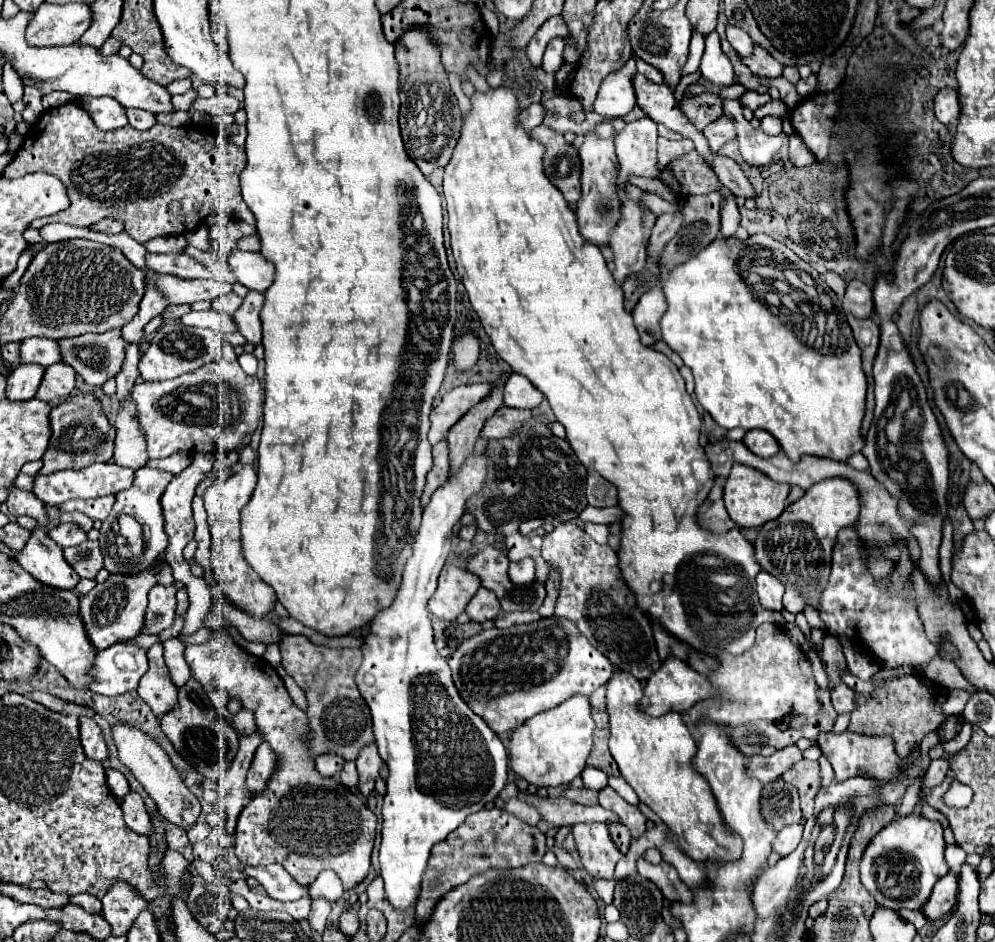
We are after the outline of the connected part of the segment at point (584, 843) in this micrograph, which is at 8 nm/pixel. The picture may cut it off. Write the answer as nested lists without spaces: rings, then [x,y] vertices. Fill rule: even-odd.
[[[580,823],[572,827],[580,861],[592,877],[612,879],[616,863],[624,853],[614,845],[606,823]]]

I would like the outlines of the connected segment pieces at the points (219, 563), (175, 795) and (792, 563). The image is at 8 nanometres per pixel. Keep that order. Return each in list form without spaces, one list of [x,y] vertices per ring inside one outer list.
[[[252,463],[240,465],[236,473],[232,473],[224,483],[214,483],[204,493],[204,507],[208,511],[208,523],[212,533],[212,571],[218,579],[224,595],[236,603],[240,609],[252,613],[254,617],[266,615],[276,601],[274,589],[266,585],[260,577],[256,577],[254,569],[244,559],[242,541],[240,541],[240,509],[250,501],[250,495],[256,485],[256,471]]]
[[[112,723],[112,739],[118,749],[120,761],[132,771],[132,775],[142,783],[146,793],[156,801],[160,813],[174,825],[180,825],[182,829],[190,829],[194,821],[200,815],[200,801],[196,795],[184,785],[180,779],[178,769],[172,765],[166,751],[146,733],[142,733],[138,727],[132,727],[128,723]]]
[[[830,477],[814,483],[814,487],[810,487],[804,497],[800,497],[788,509],[784,509],[778,519],[762,525],[754,541],[756,561],[764,571],[772,573],[784,583],[784,609],[798,613],[806,603],[810,603],[812,607],[818,605],[822,589],[828,583],[836,533],[846,525],[854,525],[858,521],[858,515],[860,493],[854,483],[844,477]]]

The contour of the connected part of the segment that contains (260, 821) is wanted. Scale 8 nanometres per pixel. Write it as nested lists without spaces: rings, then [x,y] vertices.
[[[226,629],[216,631],[216,635],[202,645],[188,645],[184,655],[196,681],[204,687],[212,685],[220,689],[230,699],[238,699],[242,707],[254,711],[264,741],[280,755],[280,769],[238,817],[234,833],[236,857],[252,867],[280,863],[300,885],[314,883],[324,869],[336,871],[346,889],[362,883],[370,871],[376,815],[366,807],[362,797],[350,791],[336,791],[332,787],[340,785],[336,779],[316,773],[314,759],[310,759],[306,745],[300,741],[308,731],[306,715],[290,699],[276,669],[266,659],[240,649]]]

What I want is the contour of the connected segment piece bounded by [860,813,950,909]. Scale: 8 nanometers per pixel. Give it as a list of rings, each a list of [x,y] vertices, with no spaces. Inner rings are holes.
[[[906,815],[906,817],[896,817],[890,825],[886,825],[866,847],[864,851],[864,857],[862,857],[862,863],[860,863],[860,875],[862,875],[862,885],[866,887],[866,891],[870,895],[876,897],[876,901],[882,905],[882,907],[890,907],[890,909],[918,909],[928,897],[930,897],[930,891],[934,887],[934,883],[944,877],[950,869],[948,869],[948,863],[944,859],[944,837],[942,837],[942,825],[940,823],[934,823],[934,821],[928,821],[924,819],[922,815]],[[892,851],[900,851],[902,855],[910,855],[918,867],[918,893],[914,893],[914,897],[906,897],[906,901],[898,901],[894,897],[886,897],[886,891],[878,885],[878,871],[876,871],[876,863],[880,859],[884,859],[888,853]]]

